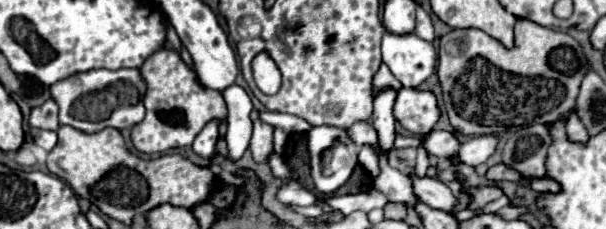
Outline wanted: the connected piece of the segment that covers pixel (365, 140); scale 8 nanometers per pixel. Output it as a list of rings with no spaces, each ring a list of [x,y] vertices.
[[[357,122],[353,124],[349,130],[347,130],[349,138],[357,144],[357,146],[363,146],[363,144],[371,144],[375,146],[377,150],[377,132],[375,128],[369,124],[369,122]]]

